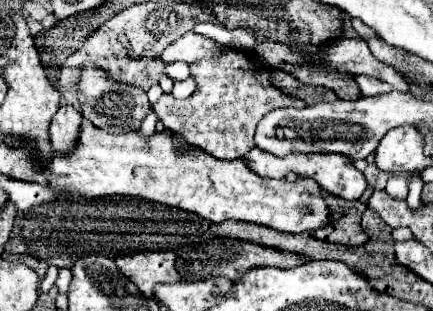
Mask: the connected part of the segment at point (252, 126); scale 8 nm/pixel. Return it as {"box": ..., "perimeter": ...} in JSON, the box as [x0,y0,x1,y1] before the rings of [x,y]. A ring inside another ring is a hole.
{"box":[152,46,304,160],"perimeter":[[[226,46],[220,60],[204,60],[190,66],[190,74],[196,80],[196,90],[186,100],[176,100],[170,94],[152,106],[166,130],[180,134],[190,144],[202,148],[220,160],[236,160],[254,146],[256,124],[274,108],[294,106],[304,108],[304,100],[284,94],[270,80],[270,70],[266,66],[254,64],[244,52],[246,48]]]}

